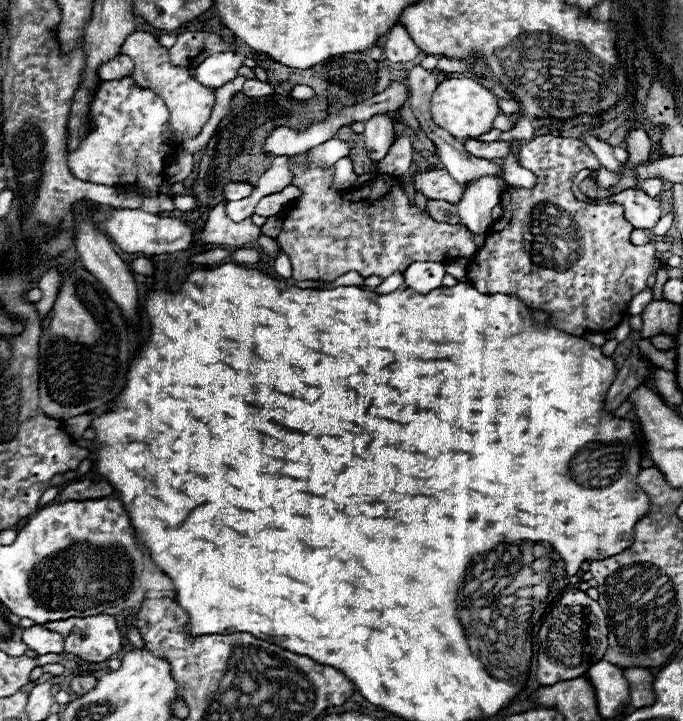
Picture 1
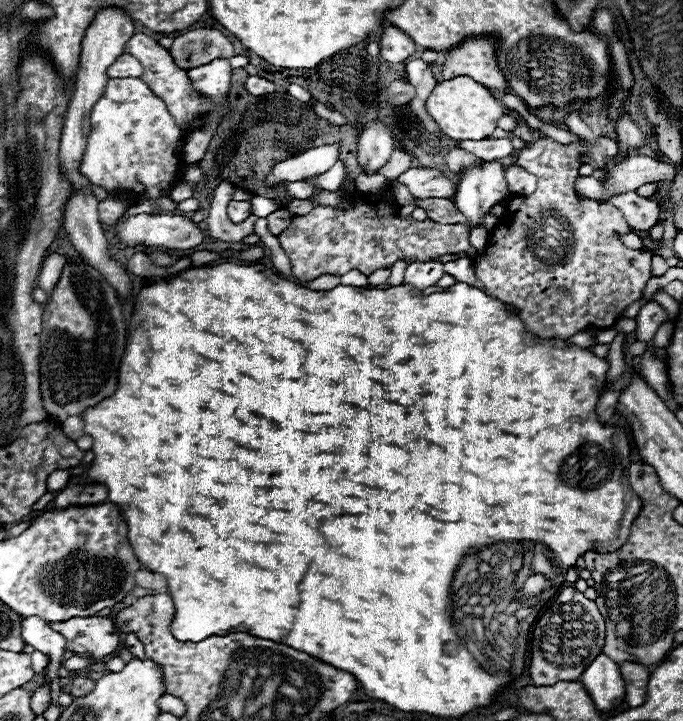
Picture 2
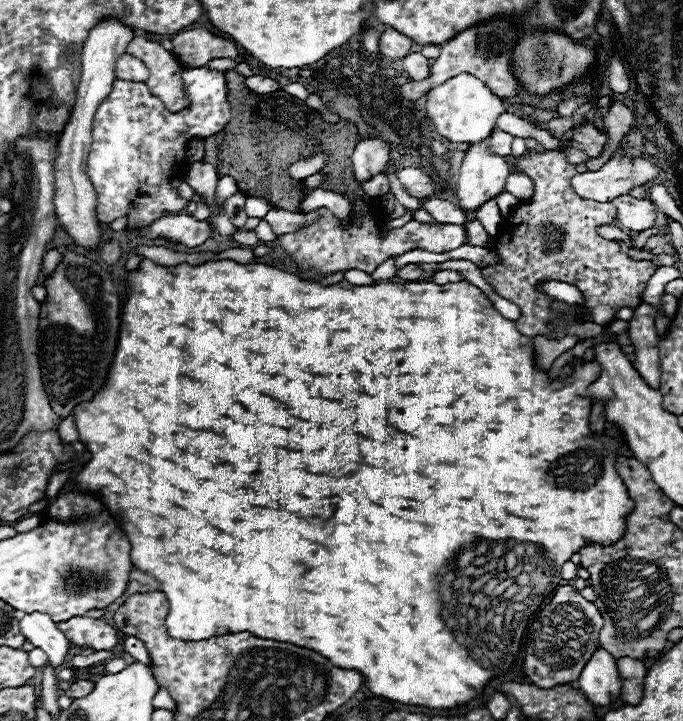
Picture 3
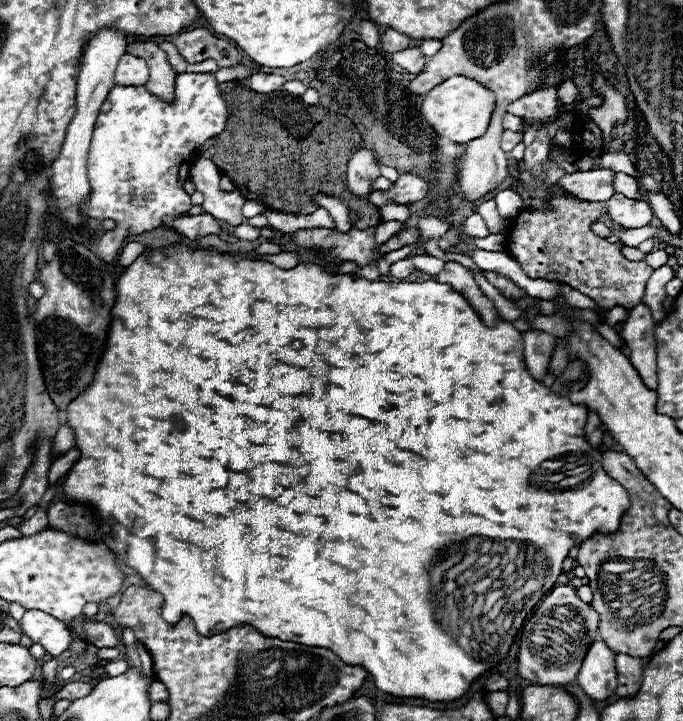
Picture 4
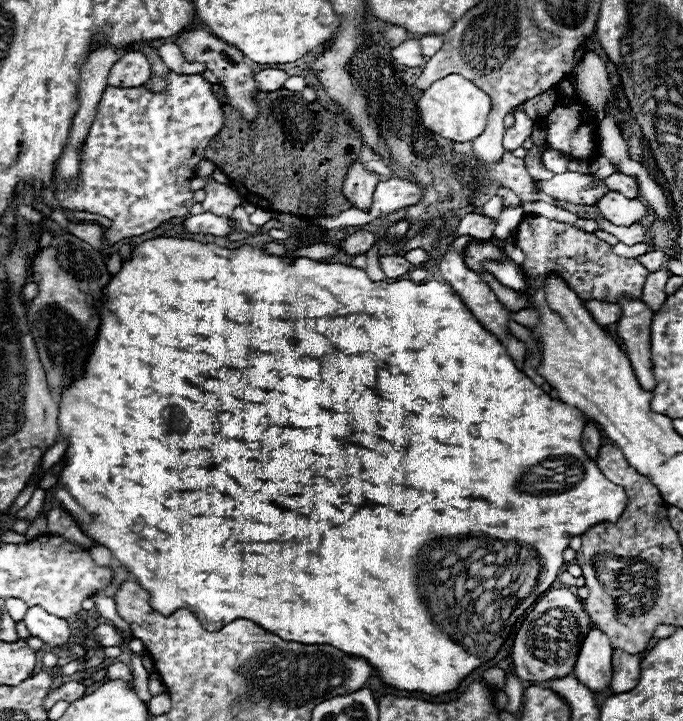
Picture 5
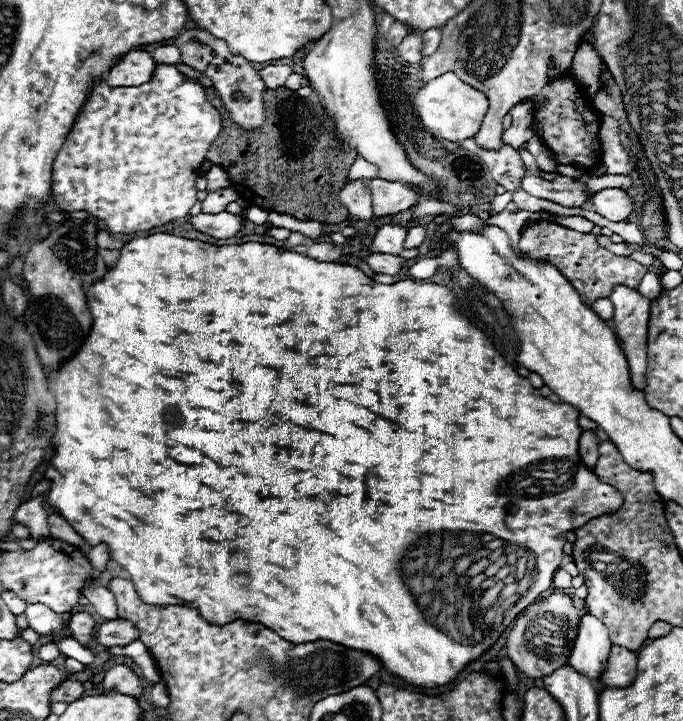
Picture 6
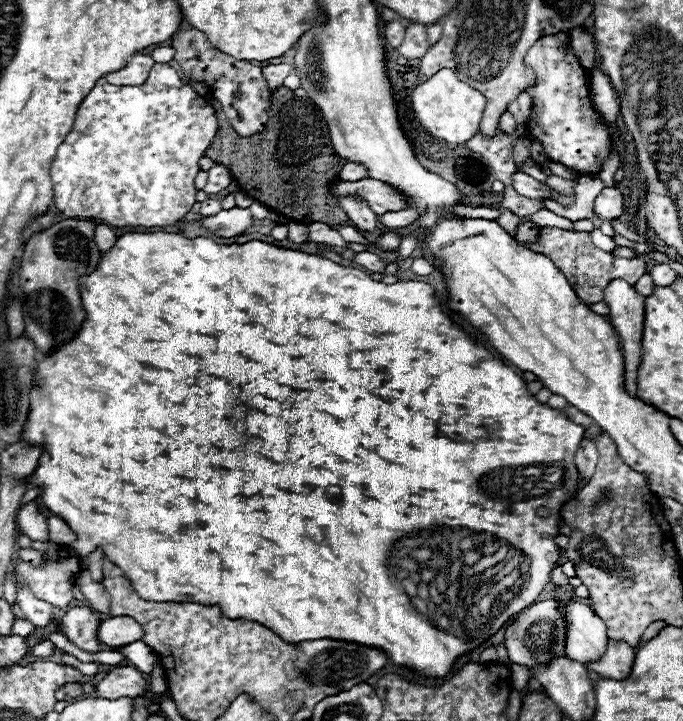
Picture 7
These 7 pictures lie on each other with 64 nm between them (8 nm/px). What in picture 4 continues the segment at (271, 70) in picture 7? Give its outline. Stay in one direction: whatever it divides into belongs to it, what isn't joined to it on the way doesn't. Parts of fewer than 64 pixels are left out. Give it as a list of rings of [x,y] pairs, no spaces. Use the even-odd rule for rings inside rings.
[[[264,72],[252,74],[252,76],[246,80],[248,88],[254,90],[254,92],[260,92],[260,94],[268,94],[268,92],[272,92],[272,90],[280,90],[280,86],[282,86],[284,82],[286,82],[284,76],[280,76],[280,74],[264,74]]]

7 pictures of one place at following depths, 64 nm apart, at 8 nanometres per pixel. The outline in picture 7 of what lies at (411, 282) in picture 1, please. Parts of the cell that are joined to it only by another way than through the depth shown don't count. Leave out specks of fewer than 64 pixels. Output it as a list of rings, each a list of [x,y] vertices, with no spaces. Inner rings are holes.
[[[358,252],[354,254],[354,262],[362,268],[366,268],[368,272],[382,272],[386,268],[386,264],[380,260],[378,254],[372,254],[372,252]]]

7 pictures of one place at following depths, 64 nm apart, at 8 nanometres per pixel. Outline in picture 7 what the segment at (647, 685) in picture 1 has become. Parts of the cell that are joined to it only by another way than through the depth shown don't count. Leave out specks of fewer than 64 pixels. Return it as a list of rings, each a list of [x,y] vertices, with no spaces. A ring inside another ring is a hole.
[[[608,638],[606,652],[588,664],[588,670],[594,670],[598,676],[604,678],[614,678],[614,680],[624,680],[628,678],[634,662],[634,648],[628,646],[626,642],[614,642]]]

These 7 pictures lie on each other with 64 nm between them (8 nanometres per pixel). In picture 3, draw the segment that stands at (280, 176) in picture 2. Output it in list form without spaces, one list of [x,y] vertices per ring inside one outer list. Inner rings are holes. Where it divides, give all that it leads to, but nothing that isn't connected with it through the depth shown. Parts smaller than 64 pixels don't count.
[[[318,154],[318,156],[310,158],[310,160],[300,160],[300,162],[296,162],[296,164],[290,166],[290,174],[296,180],[308,178],[308,176],[316,174],[324,166],[324,162],[326,162],[326,154]]]

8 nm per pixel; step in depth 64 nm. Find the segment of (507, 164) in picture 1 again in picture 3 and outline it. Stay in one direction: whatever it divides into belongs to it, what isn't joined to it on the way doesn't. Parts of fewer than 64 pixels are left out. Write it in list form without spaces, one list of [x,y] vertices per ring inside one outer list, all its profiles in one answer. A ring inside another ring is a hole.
[[[522,172],[510,174],[508,180],[506,180],[506,192],[514,194],[514,196],[518,196],[522,200],[528,200],[534,194],[534,182]]]

